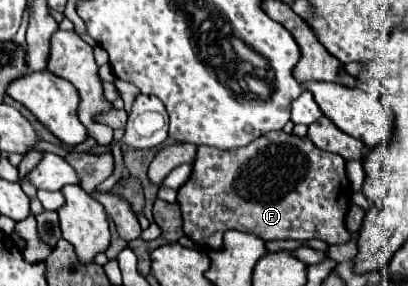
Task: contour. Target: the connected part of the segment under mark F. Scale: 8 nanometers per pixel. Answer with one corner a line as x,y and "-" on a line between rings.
285,131
267,133
247,147
219,151
197,147
193,173
177,191
183,231
201,249
217,249
227,229
243,229
265,241
273,239
323,239
329,245
351,241
345,215
351,205
351,185
345,175
345,159
327,153
307,137

